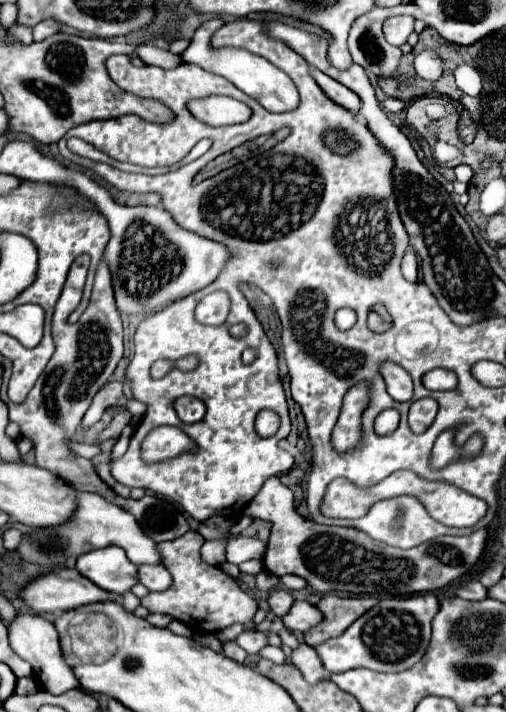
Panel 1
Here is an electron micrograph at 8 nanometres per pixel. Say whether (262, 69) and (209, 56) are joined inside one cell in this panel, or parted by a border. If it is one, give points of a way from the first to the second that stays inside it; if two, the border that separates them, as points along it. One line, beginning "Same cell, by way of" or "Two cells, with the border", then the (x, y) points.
Same cell, by way of (236, 65)

